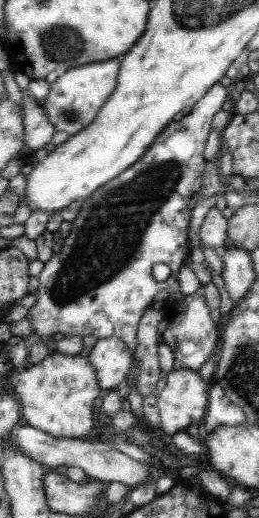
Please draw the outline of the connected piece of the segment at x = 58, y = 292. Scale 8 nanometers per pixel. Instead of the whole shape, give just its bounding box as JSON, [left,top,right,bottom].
[28,82,232,353]

